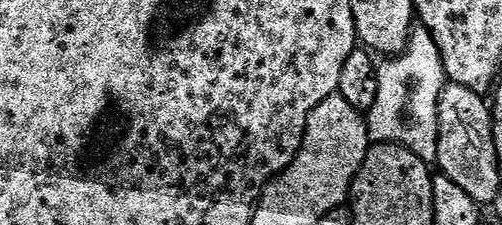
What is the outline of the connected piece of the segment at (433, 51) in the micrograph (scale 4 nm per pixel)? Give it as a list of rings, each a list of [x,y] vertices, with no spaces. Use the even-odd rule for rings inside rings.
[[[414,23],[409,33],[408,44],[398,56],[382,61],[377,68],[379,76],[379,93],[375,104],[367,112],[366,126],[370,141],[378,145],[397,145],[414,152],[424,162],[433,164],[438,154],[438,100],[442,89],[447,84],[442,57],[439,56],[438,45],[431,38],[430,32],[421,23]]]

